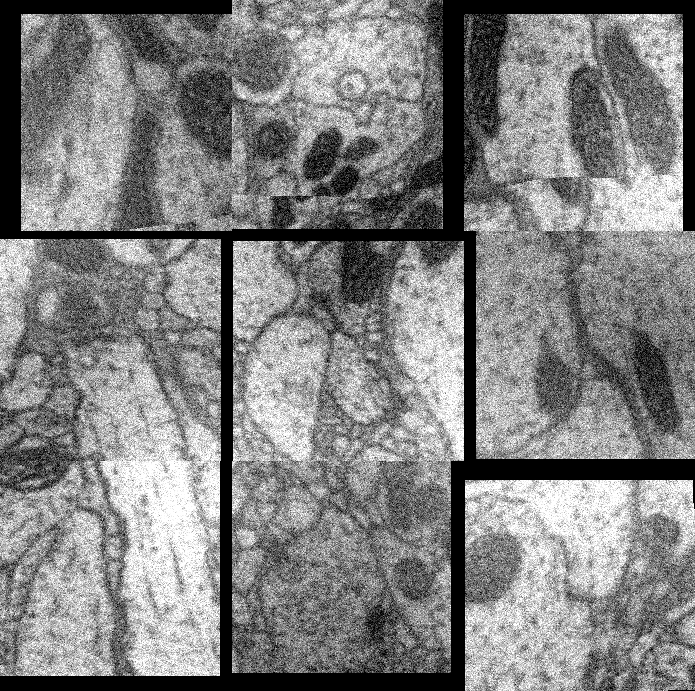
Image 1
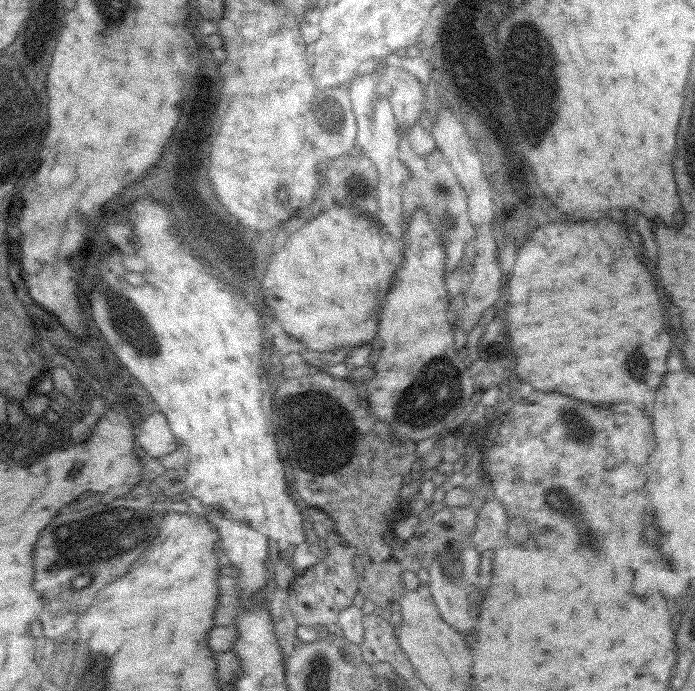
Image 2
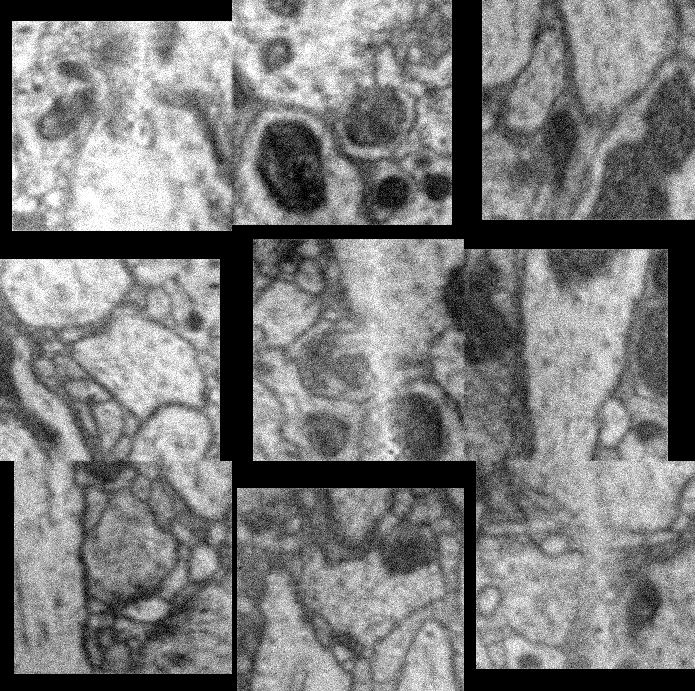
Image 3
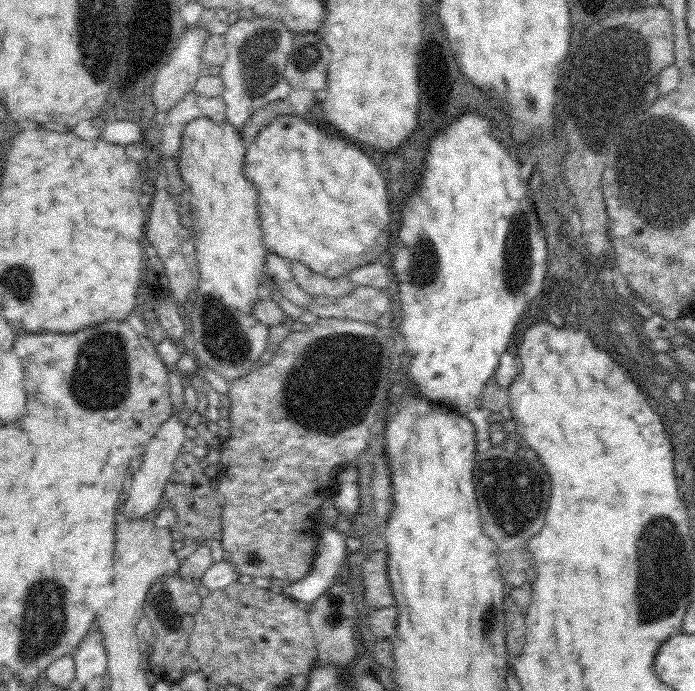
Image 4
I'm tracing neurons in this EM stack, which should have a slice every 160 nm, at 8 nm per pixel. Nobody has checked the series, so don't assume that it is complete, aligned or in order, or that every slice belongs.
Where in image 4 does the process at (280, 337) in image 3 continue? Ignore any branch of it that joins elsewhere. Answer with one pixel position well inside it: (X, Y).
(142, 556)

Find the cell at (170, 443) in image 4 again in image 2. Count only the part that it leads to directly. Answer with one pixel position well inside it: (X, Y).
(452, 581)

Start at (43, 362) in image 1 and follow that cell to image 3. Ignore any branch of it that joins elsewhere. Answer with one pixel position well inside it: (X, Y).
(616, 421)

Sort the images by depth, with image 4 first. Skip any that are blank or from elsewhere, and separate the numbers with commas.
4, 2, 1, 3

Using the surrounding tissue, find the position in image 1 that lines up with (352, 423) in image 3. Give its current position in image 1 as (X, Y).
(427, 554)

